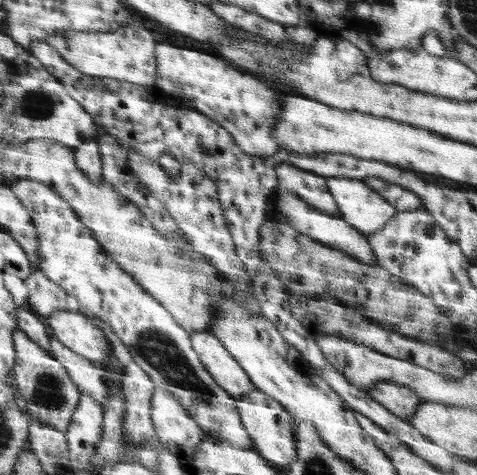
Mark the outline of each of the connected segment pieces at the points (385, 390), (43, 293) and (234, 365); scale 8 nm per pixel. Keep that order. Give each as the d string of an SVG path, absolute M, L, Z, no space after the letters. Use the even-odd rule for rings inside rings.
M386 381L374 385L368 390L368 394L376 402L387 407L392 414L399 415L400 418L405 420L412 418L419 405L423 403L416 391L398 383Z
M36 271L24 281L30 295L29 308L36 314L47 318L60 310L67 310L67 291L42 272Z
M200 330L191 335L191 345L203 361L203 366L232 398L246 397L255 389L255 383L239 361L226 349L222 342L208 330Z

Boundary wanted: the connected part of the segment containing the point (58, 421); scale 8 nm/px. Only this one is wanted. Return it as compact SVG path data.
M20 329L12 333L16 350L16 366L12 376L20 391L21 397L26 400L26 415L29 419L50 423L56 430L66 432L75 408L79 403L81 392L74 381L70 380L66 370L49 352L32 342L27 334Z

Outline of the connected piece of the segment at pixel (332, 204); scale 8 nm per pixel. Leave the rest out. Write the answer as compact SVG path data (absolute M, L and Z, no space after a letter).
M290 164L280 166L280 172L276 173L279 188L293 190L304 202L310 204L316 210L341 218L342 211L339 210L338 203L331 191L328 190L324 178L320 178L312 172L300 170L296 166L290 166Z

